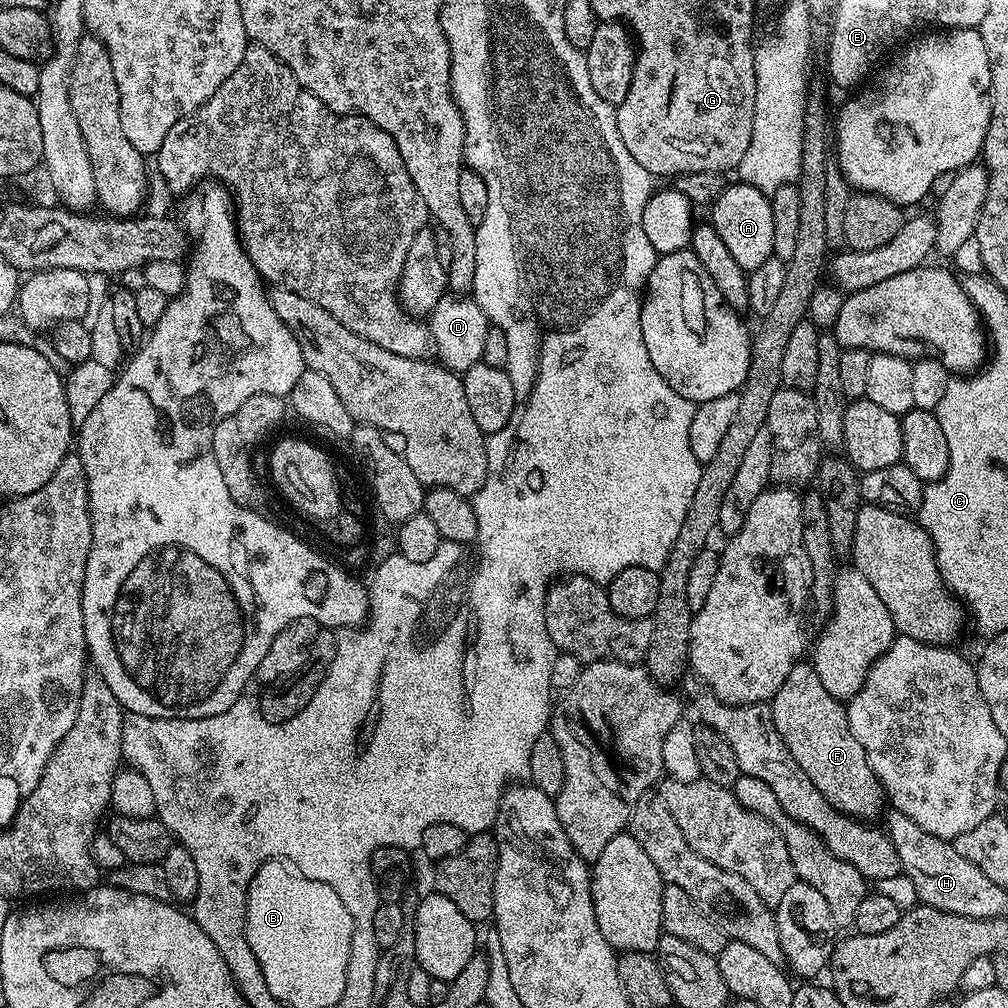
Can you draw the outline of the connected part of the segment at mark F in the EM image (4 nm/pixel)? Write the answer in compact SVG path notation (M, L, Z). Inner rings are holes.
M803 663L792 665L786 682L782 682L778 694L772 696L774 726L782 742L786 742L786 750L794 754L794 762L806 770L806 778L818 786L826 802L857 820L875 821L875 816L886 808L886 793L880 779L866 758L866 750L862 750L862 742L858 742L850 730L847 707L826 694L826 686L822 686L822 678L818 678L815 667Z

